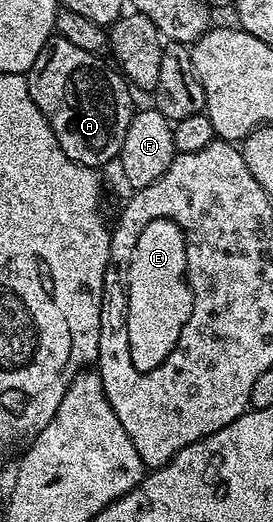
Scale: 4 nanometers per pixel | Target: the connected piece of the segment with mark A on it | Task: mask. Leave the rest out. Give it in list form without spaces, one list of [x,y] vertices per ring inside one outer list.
[[[52,36],[40,48],[36,64],[26,74],[28,92],[36,108],[44,112],[60,148],[64,148],[64,156],[76,164],[95,168],[103,168],[119,157],[130,119],[136,111],[126,79],[100,59],[97,53]]]

